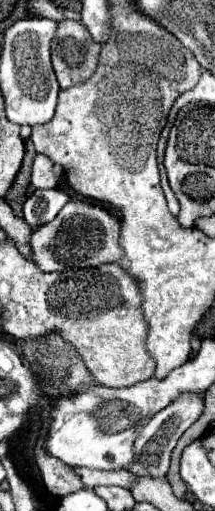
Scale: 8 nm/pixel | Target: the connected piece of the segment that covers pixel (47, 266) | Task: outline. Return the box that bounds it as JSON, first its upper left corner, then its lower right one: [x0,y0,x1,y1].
[30,199,124,273]

